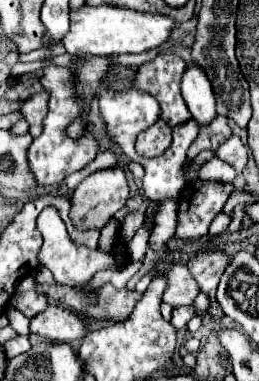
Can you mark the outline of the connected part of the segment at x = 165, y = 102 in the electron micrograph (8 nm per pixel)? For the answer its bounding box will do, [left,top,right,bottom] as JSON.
[133,54,191,126]

